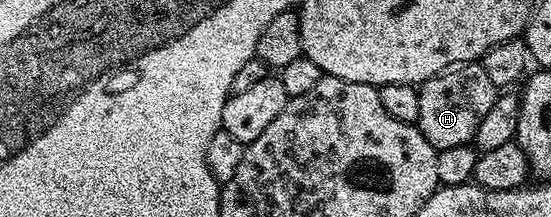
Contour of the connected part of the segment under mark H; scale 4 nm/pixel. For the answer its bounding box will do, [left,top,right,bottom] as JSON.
[416,63,498,151]

